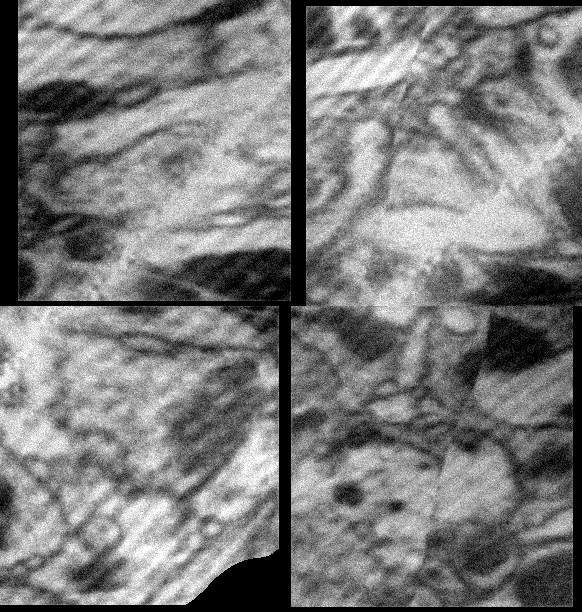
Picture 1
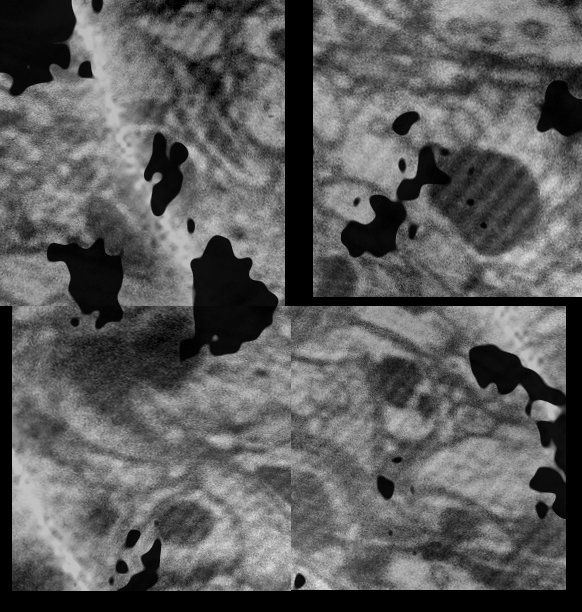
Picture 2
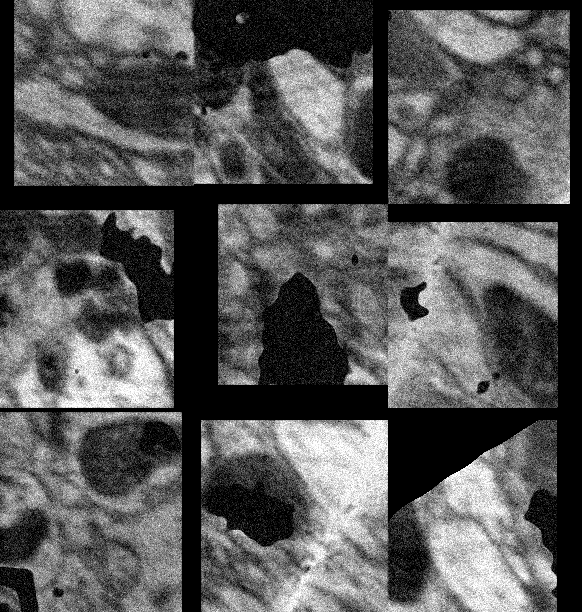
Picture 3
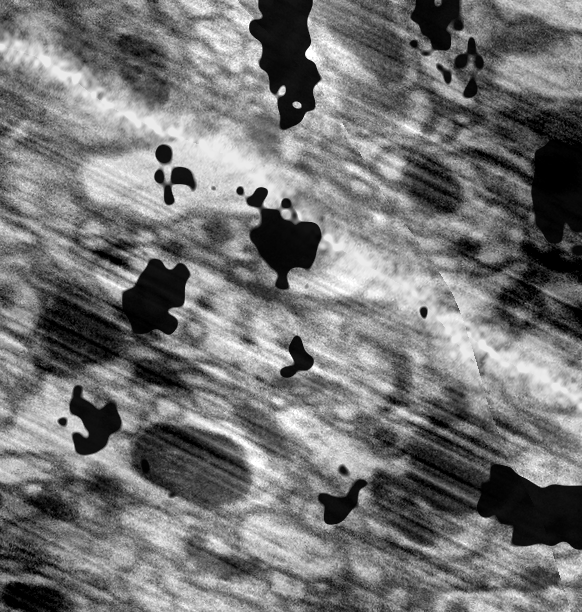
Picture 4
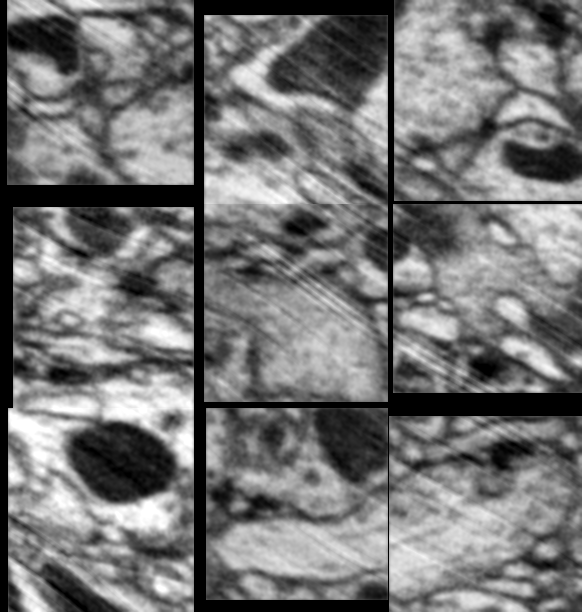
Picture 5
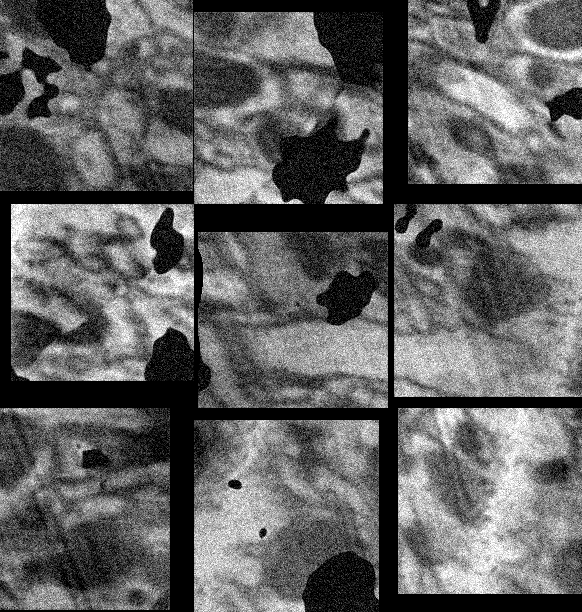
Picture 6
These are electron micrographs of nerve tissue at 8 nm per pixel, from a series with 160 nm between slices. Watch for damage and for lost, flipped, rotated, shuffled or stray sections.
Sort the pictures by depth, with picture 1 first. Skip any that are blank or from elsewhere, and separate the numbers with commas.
1, 3, 6, 4, 2, 5

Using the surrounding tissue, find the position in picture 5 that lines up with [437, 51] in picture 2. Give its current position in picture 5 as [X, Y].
[46, 346]

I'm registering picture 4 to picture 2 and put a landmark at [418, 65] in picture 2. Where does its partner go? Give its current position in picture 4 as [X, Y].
[127, 352]

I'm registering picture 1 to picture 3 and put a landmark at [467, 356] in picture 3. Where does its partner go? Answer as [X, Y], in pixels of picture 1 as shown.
[184, 314]

